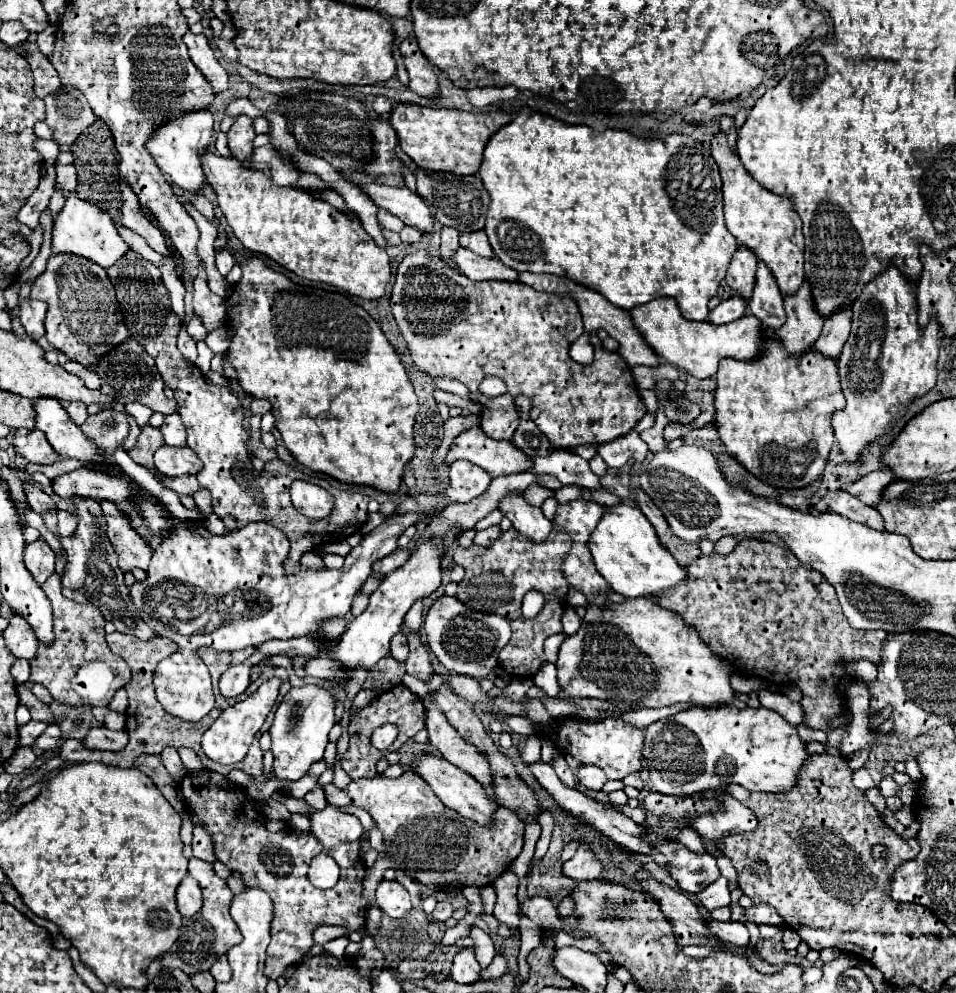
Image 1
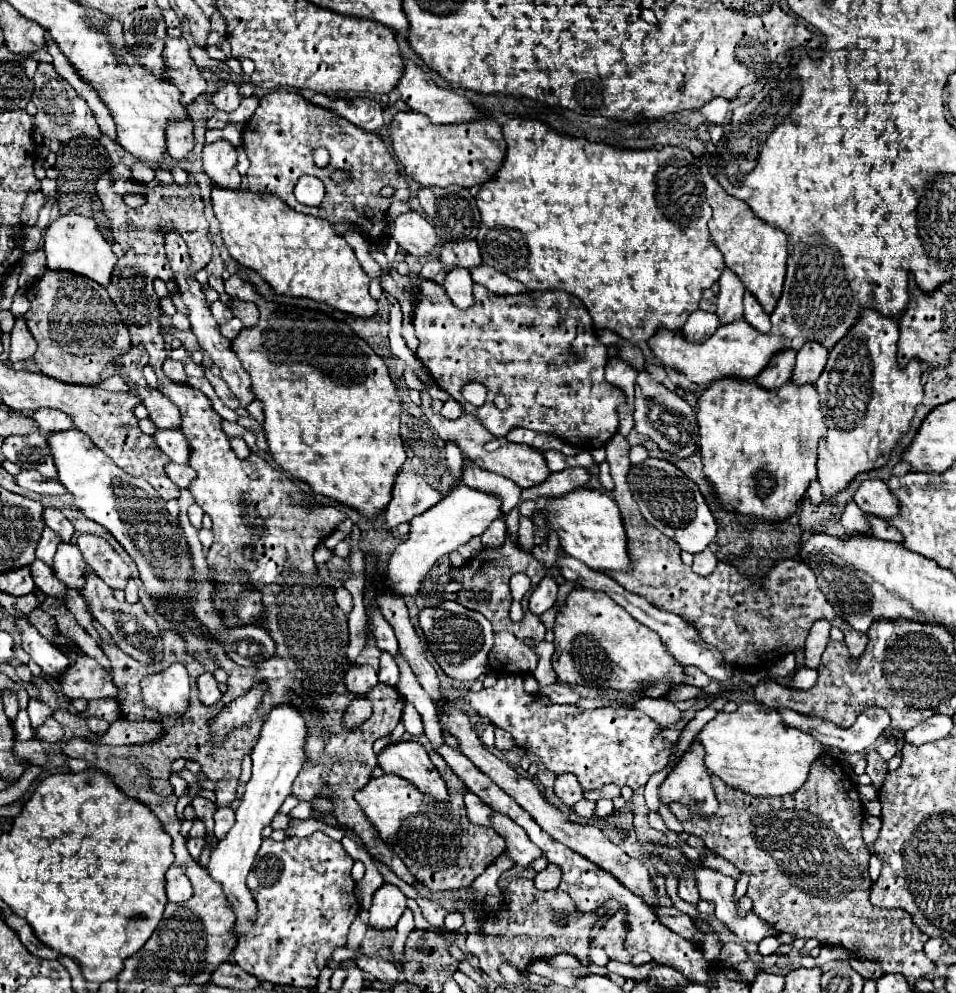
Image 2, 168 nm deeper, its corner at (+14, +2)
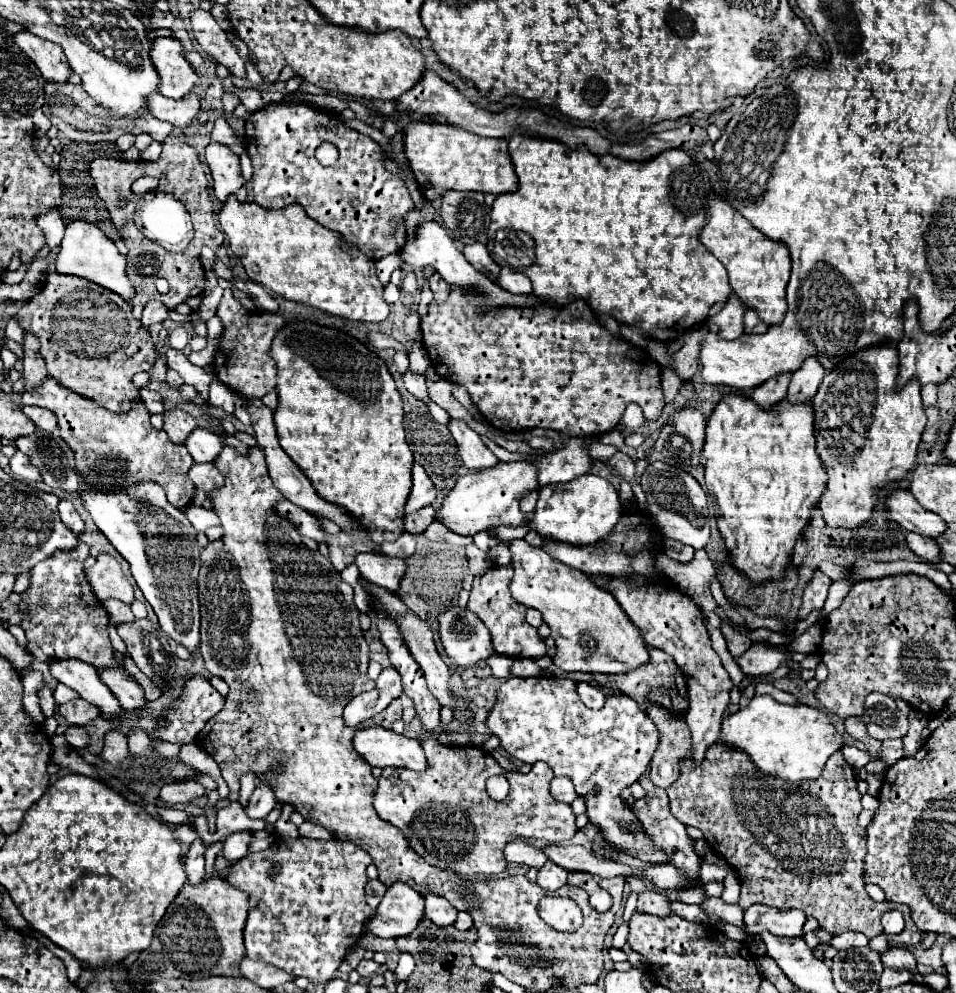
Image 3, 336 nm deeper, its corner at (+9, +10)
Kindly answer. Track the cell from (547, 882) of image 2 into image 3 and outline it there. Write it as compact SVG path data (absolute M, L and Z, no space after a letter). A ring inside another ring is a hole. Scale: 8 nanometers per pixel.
M546 861L546 865L538 871L538 879L536 883L544 889L544 891L556 891L560 889L562 885L566 885L566 877L568 877L568 871L558 867L556 863L552 861Z

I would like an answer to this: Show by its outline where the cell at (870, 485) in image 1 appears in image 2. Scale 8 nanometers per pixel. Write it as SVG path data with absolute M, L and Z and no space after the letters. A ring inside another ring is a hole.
M881 479L863 481L857 487L853 501L859 505L861 511L871 513L881 519L897 515L897 507L899 507L897 499L891 495L891 491L887 489L887 485Z

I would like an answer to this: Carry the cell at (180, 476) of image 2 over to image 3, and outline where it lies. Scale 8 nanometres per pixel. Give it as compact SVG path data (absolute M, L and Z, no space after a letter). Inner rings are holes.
M198 463L198 465L194 465L190 469L190 479L204 493L210 493L210 489L220 489L224 485L224 475L216 469L214 463Z

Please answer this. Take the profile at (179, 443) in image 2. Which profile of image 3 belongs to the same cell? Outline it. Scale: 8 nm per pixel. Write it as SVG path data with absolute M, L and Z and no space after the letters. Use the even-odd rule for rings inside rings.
M194 429L186 439L186 449L196 463L214 463L224 449L224 443L218 435L206 429Z

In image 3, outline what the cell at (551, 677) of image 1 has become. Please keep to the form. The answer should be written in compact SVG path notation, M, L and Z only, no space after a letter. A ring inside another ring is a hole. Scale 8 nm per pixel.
M578 683L576 689L578 689L582 701L584 701L588 707L592 707L592 709L600 709L600 707L604 707L604 703L606 703L606 695L604 695L598 687L588 685L588 683Z

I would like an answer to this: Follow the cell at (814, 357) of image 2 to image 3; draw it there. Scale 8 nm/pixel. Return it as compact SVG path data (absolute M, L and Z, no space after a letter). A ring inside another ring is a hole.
M810 357L810 361L804 361L804 365L798 369L798 373L792 375L786 399L790 403L808 403L816 395L822 379L824 379L822 365L818 365L818 361L814 361L814 357Z

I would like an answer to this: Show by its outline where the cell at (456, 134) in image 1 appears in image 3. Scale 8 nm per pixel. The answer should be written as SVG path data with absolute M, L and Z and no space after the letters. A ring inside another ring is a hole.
M414 121L406 127L404 133L404 153L428 201L442 199L450 189L492 195L514 193L518 189L518 179L508 155L506 139L478 137L476 133L446 123Z

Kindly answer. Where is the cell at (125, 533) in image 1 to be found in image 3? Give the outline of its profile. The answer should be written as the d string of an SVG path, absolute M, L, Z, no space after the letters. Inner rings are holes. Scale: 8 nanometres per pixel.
M98 555L94 567L86 569L86 577L94 589L94 595L100 601L106 599L120 599L122 603L130 605L134 601L134 589L122 573L120 563L110 555Z

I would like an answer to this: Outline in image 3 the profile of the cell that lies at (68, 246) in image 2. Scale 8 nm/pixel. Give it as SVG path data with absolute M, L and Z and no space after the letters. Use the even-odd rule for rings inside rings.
M72 221L70 225L66 225L66 235L62 239L62 247L56 257L56 271L88 279L120 295L126 303L130 303L132 297L136 295L136 289L126 275L126 257L118 253L114 241L110 241L96 225L90 225L86 221Z

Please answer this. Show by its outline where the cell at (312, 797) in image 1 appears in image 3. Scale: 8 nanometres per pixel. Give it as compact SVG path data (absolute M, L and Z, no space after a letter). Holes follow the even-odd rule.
M426 895L426 917L438 925L438 927L448 927L454 925L458 911L442 897L436 895Z

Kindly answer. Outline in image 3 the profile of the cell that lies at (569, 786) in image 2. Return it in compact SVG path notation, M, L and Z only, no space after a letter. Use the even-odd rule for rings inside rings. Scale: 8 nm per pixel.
M554 777L550 781L550 793L556 801L562 801L562 803L572 803L576 799L574 785L570 785L568 777Z

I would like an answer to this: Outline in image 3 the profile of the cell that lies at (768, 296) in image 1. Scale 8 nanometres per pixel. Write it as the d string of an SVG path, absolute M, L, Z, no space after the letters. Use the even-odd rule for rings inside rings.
M746 311L744 315L744 335L762 335L766 333L768 327L762 325L762 321L758 321L758 315L754 311Z

